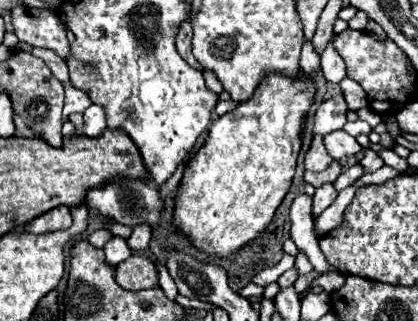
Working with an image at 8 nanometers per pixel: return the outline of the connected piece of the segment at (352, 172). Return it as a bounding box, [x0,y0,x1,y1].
[334,163,364,191]

